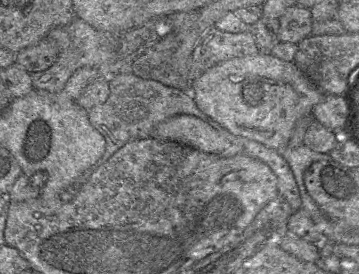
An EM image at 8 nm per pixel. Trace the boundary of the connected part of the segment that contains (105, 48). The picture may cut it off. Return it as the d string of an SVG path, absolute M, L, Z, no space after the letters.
M75 16L68 25L52 29L46 38L55 42L58 57L48 69L30 73L33 87L36 90L57 94L64 89L73 73L85 66L97 69L100 77L104 77L108 82L115 76L110 73L110 65L115 60L115 39L117 36L98 31Z

